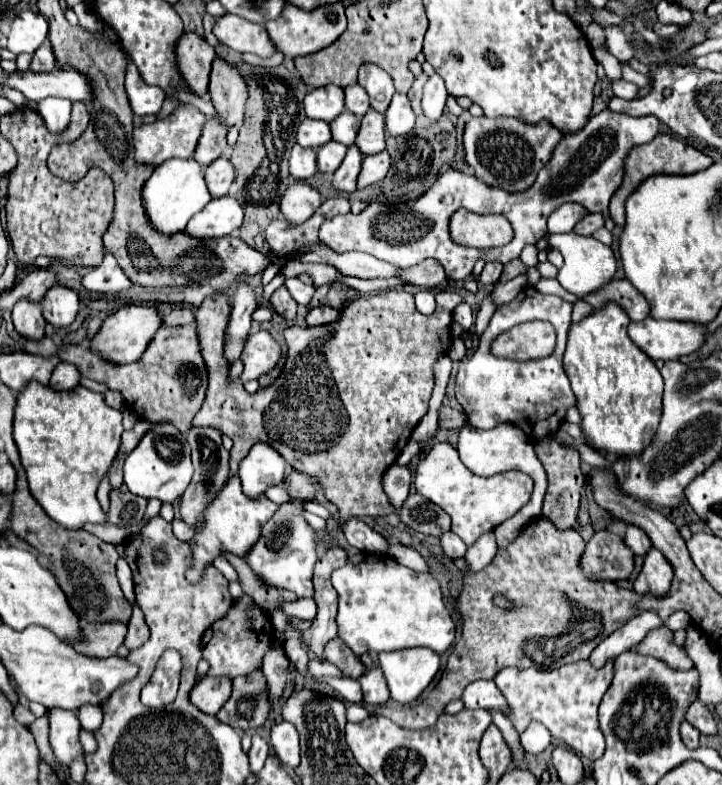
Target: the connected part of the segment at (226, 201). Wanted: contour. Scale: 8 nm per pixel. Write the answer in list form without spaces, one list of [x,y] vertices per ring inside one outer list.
[[[225,195],[219,199],[211,199],[205,209],[191,217],[187,223],[189,235],[199,235],[199,239],[231,235],[243,223],[243,209],[237,199]]]

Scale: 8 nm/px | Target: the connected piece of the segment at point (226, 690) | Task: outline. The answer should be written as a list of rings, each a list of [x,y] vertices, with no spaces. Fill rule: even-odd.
[[[207,675],[191,689],[189,699],[201,711],[207,711],[207,713],[215,715],[225,705],[229,695],[231,695],[231,679],[227,679],[227,677],[209,677]]]

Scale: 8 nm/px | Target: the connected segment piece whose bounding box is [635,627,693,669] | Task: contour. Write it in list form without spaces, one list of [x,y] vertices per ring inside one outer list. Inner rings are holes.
[[[667,627],[651,629],[645,635],[645,639],[635,647],[635,651],[641,655],[651,655],[651,657],[663,659],[665,663],[671,663],[671,667],[675,667],[675,669],[693,667],[691,659],[687,659],[687,653],[683,651],[683,647],[673,643],[673,631],[669,631]]]

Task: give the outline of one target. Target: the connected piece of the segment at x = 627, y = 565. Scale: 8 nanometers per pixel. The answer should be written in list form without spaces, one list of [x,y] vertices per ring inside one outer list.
[[[597,531],[587,543],[581,567],[589,579],[627,579],[633,571],[633,553],[615,533]]]

